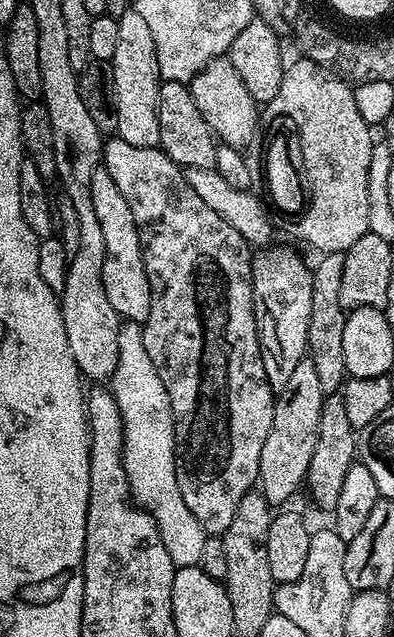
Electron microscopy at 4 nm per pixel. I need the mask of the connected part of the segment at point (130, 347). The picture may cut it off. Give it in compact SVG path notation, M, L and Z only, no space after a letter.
M124 322L118 332L120 363L110 379L110 389L124 421L124 467L132 501L158 524L162 544L170 552L177 568L199 566L204 554L206 535L202 524L191 514L182 492L178 492L176 475L176 429L170 408L170 396L154 360L146 353L141 323Z

